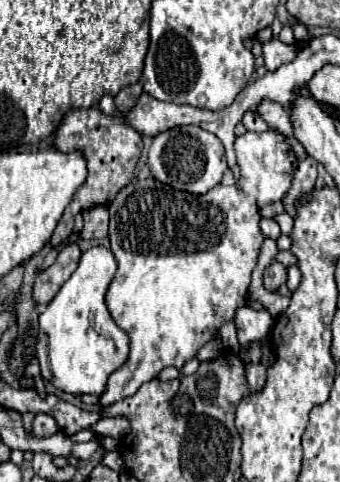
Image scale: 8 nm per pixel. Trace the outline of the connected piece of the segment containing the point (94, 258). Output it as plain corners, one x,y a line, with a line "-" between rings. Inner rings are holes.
92,246
90,250
86,250
82,254
80,264
74,270
74,274
64,282
60,292
46,306
46,310
40,314
36,356
40,360
42,378
48,380
52,386
56,386
62,392
68,392
68,394
102,394
106,388
108,376
128,360
130,338
124,330
120,330
114,324
114,320
106,308
106,300
104,300
114,274
116,274
116,258
114,258
112,250
102,248
102,246

